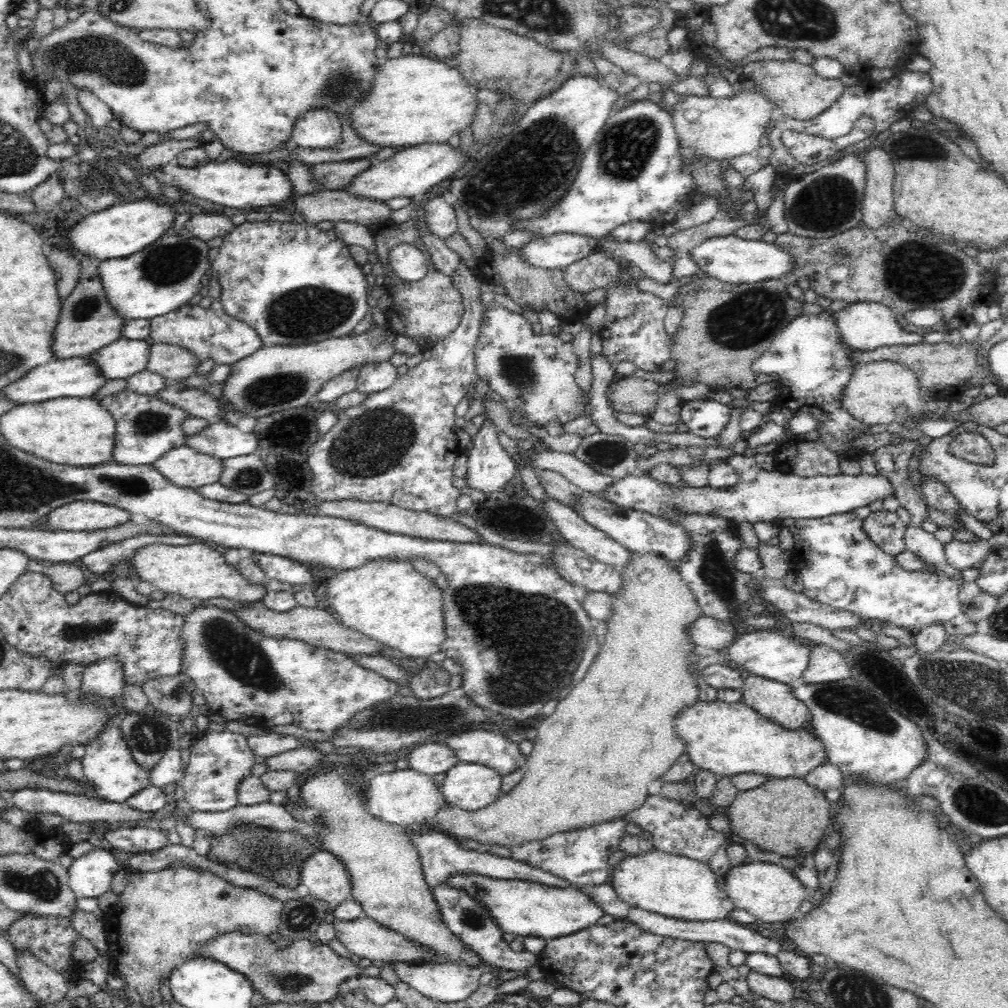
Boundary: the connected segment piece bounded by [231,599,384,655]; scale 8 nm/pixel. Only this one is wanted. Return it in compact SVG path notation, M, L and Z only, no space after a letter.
M262 599L248 607L232 609L231 611L248 627L264 636L270 638L290 638L307 642L312 646L320 646L328 650L346 653L348 655L359 654L382 654L384 644L377 640L370 640L357 630L346 628L342 625L336 615L329 609L320 607L299 606L291 608L286 612L278 612L266 608Z

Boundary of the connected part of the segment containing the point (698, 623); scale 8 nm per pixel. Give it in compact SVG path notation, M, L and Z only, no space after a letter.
M703 614L692 622L687 633L694 644L714 650L722 650L731 645L738 635L729 621L716 620Z

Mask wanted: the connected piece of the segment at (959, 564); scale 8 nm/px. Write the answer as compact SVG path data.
M992 538L990 540L978 540L976 542L964 542L953 539L952 541L943 544L945 557L950 566L958 570L972 567L976 562L984 560L984 557L993 548Z

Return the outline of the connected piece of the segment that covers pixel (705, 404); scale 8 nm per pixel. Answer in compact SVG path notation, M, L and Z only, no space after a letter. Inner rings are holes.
M713 398L688 400L681 405L681 422L701 438L717 439L726 428L731 409Z

